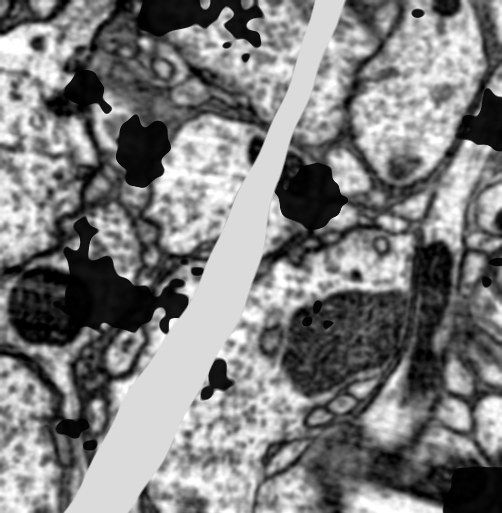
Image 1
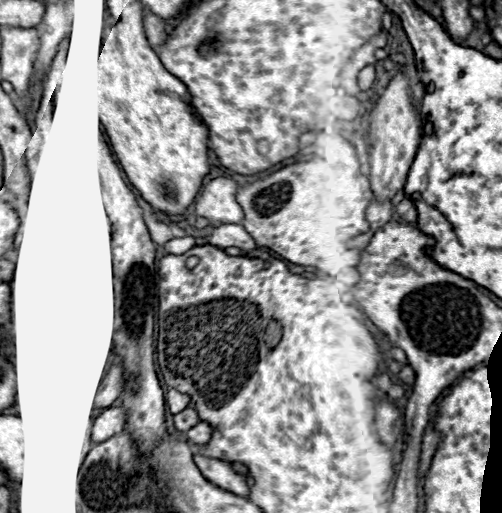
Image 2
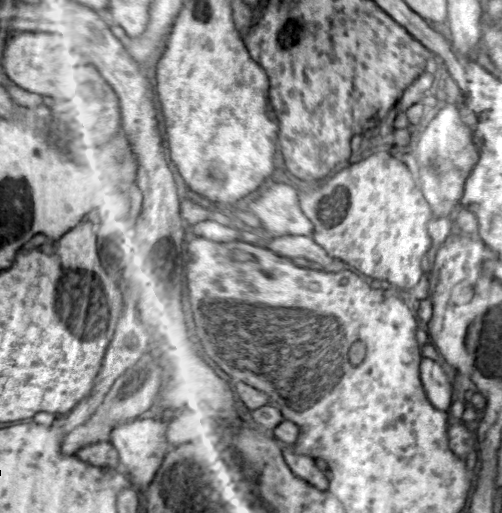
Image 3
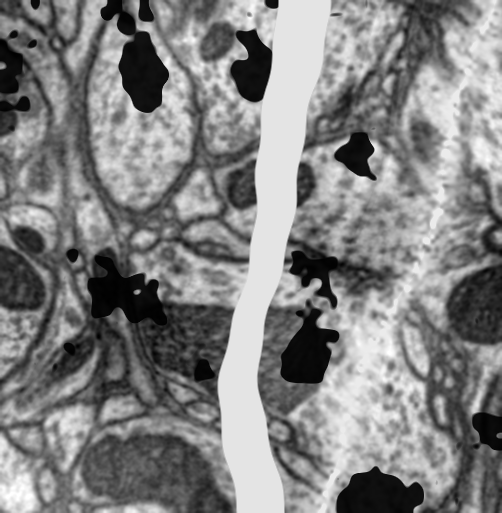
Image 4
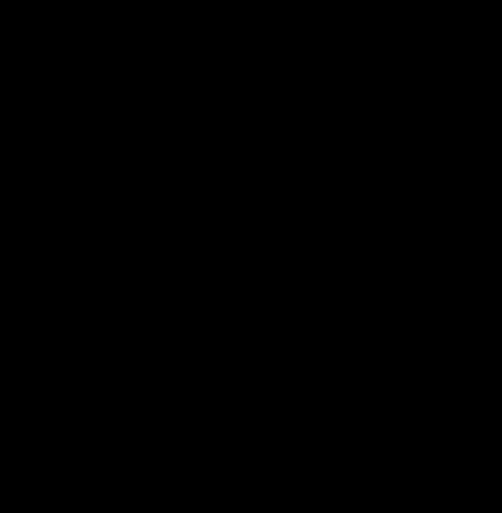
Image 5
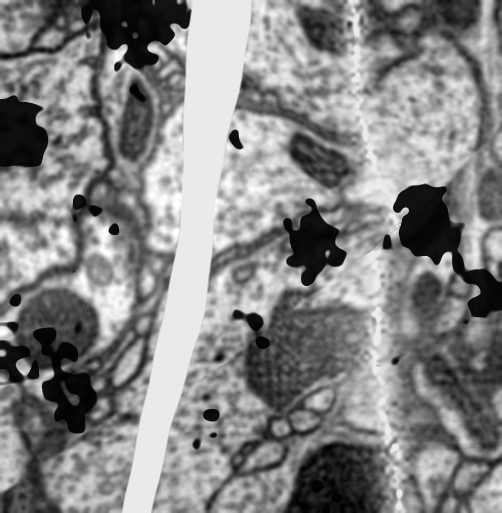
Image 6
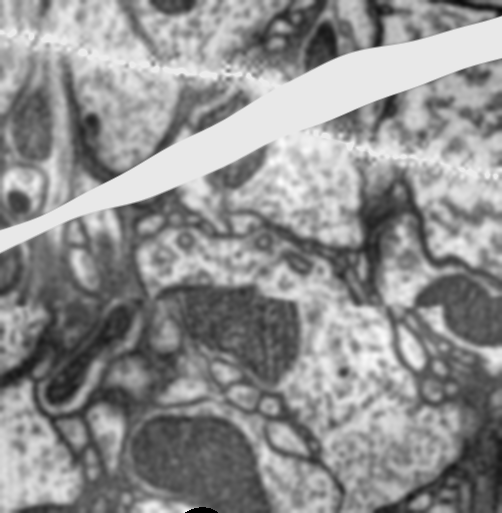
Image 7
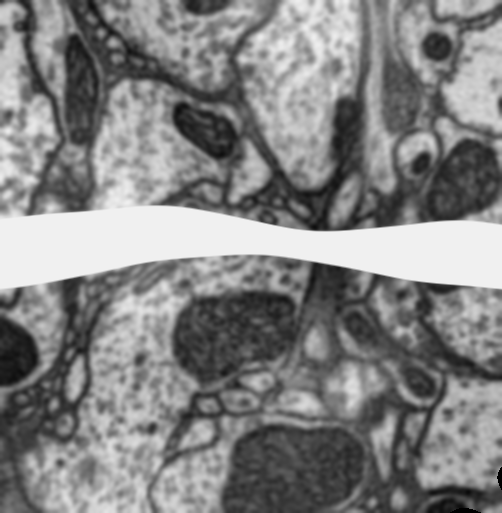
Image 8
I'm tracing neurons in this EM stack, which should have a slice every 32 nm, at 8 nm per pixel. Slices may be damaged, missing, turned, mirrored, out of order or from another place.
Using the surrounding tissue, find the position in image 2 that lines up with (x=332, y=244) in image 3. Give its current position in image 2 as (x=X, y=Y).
(x=262, y=231)

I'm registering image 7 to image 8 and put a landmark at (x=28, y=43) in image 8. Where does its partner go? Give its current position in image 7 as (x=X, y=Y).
(x=379, y=26)

